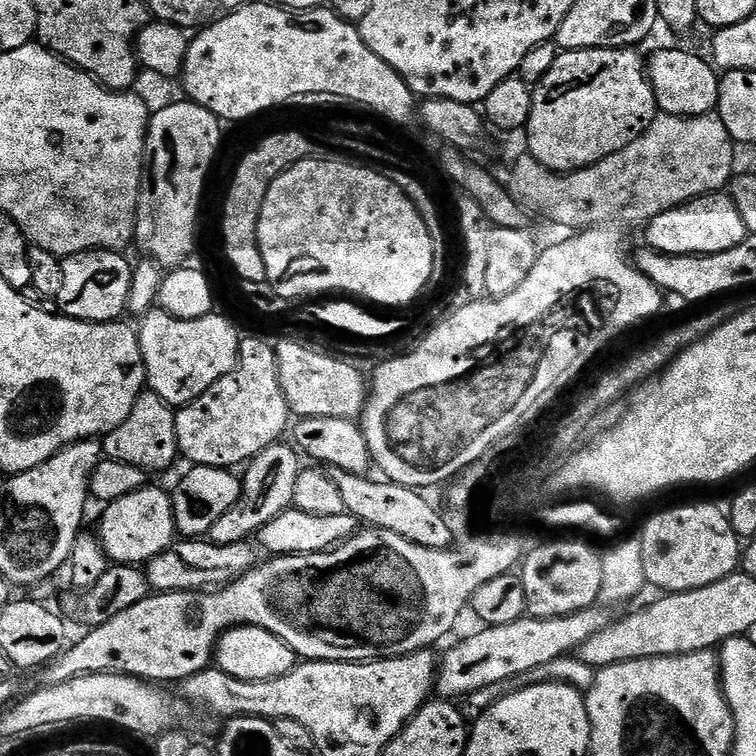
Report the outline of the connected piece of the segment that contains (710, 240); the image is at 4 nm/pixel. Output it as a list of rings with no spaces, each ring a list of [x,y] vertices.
[[[727,194],[700,196],[687,204],[681,204],[678,208],[666,210],[648,221],[646,231],[647,247],[671,256],[718,254],[722,250],[738,246],[738,242],[750,235],[738,214],[738,206],[734,206],[731,196]]]

